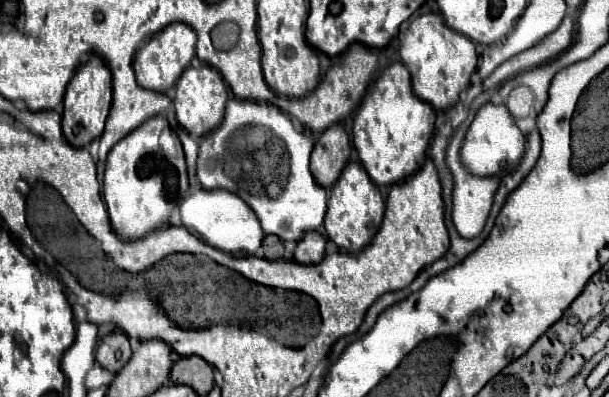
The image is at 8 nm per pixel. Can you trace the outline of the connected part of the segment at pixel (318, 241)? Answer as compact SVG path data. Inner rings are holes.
M306 232L302 240L298 240L294 250L294 260L300 264L316 264L324 258L326 240L320 232Z

